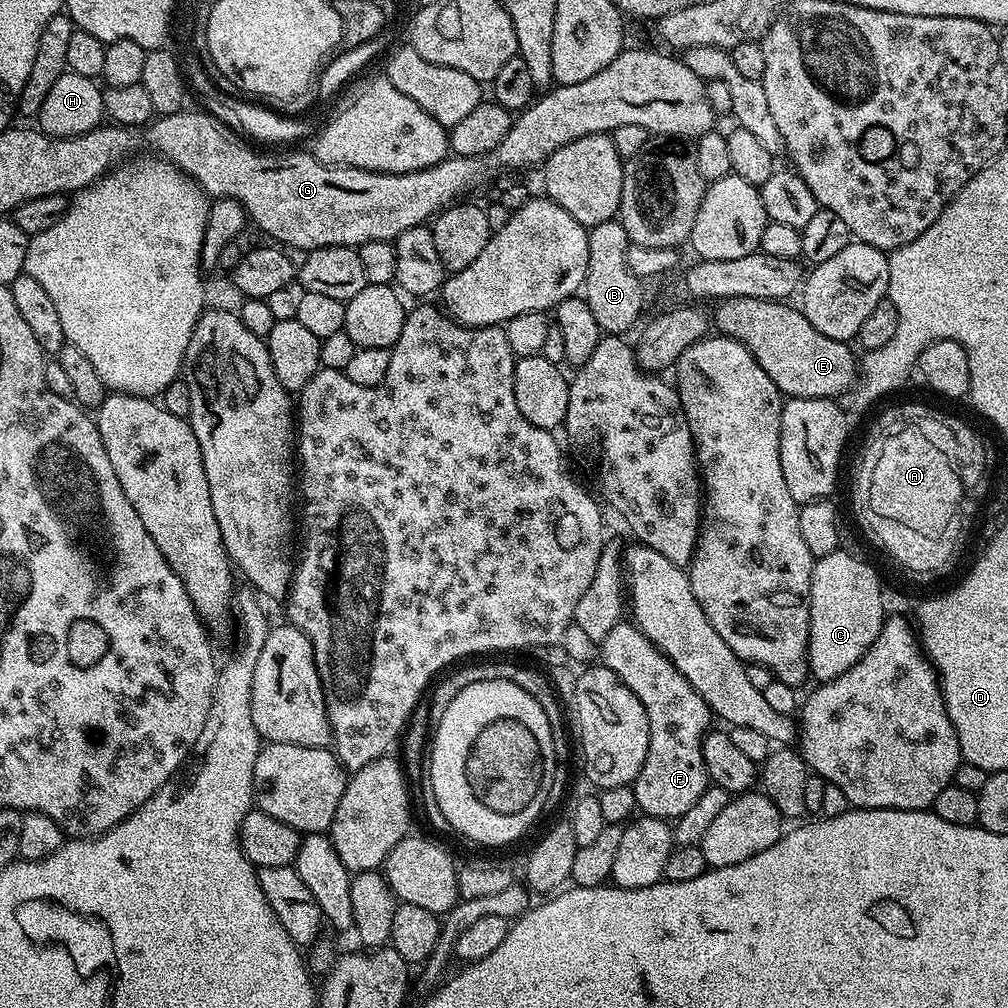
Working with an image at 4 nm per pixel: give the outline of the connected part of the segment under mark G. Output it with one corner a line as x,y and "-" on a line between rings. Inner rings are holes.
625,47
620,53
616,55
616,60
610,62
608,68
598,70
598,74
594,74
594,78
586,78
586,82
578,82
577,84
562,84
553,86
543,94
537,95
532,103
527,108
523,109
513,119
510,130
506,134
506,138
502,138
502,142
498,142
498,146
494,146
494,150
490,150
484,156
454,156
449,155
442,162
438,162
434,166
430,166
426,170
418,170
417,172
407,172
406,174
390,174
389,172
371,172
370,170
362,170
361,168
345,168
335,164
323,164
316,159
315,155
304,152
288,152
285,156
263,156
260,152
255,152
252,148
247,148
243,144
245,141
241,139
235,131
224,133
220,129
220,124
212,116
207,116
204,112
188,112
189,110
181,110
174,113
173,116
160,116
151,121
148,132
148,144
153,148
153,153
159,154
168,163
173,164
175,168
179,168
185,176
191,176
192,181
199,188
203,188
208,193
209,197
215,198
217,196
225,196
231,200
237,200
243,206
245,212
248,213
248,219
253,225
257,224
262,231
268,236
273,236
275,243
280,246
287,246
292,248
304,248
303,250
311,250
314,248
325,248
326,246
346,246
347,248
359,249
361,244
366,242
378,242
379,240
386,240
389,242
395,241
396,237
401,236
406,230
411,228
419,228
427,225
437,214
444,211
445,208
457,203
468,192
468,187
471,184
479,182
483,176
492,176
495,172
516,172
519,168
532,168
543,165
550,154
554,154
554,150
558,150
562,146
566,146
566,142
574,142
574,138
586,138
586,134
598,134
599,132
607,132
611,134
618,126
642,126
650,134
658,135
660,138
680,138
676,136
689,136
695,138
713,131
714,124
712,119
717,119
718,114
710,106
710,100
706,98
706,81
698,74
694,74
694,70
690,70
690,66
686,66
683,59
674,57
667,51
659,50
660,52
651,52
648,48
631,48

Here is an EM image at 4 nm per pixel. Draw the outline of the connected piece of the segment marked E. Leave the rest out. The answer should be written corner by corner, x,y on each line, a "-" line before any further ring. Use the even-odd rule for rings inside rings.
730,298
729,300
721,300
714,308
714,328
719,335
729,336
732,340
742,342
746,346
746,350
750,350
750,354
754,354
754,358
758,362
758,366
762,366
762,370
766,370
766,374
770,374
770,382
774,382
774,386
778,386
778,390
788,398
829,398
843,397
845,392
851,392
858,379
858,356
848,349
849,345
842,340
834,338
826,338
826,334
822,334
819,330
814,330
814,326
810,326
810,322
804,317
803,311
799,307
791,308
791,303
781,302
778,300
759,300
758,298

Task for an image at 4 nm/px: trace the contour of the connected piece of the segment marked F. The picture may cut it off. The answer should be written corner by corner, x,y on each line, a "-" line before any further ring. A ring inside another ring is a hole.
632,622
616,624
609,632
609,636
599,645
599,659
603,667
618,674
618,678
635,694
646,710
646,718
650,722
650,746
646,762
642,762
642,770
638,773
631,786
636,795
637,809
645,816
657,816
659,820
675,821
676,817
686,814
698,798
710,786
706,774
706,762
702,762
702,742
714,724
712,711
706,706
702,694
678,674
678,670
656,647
642,634

